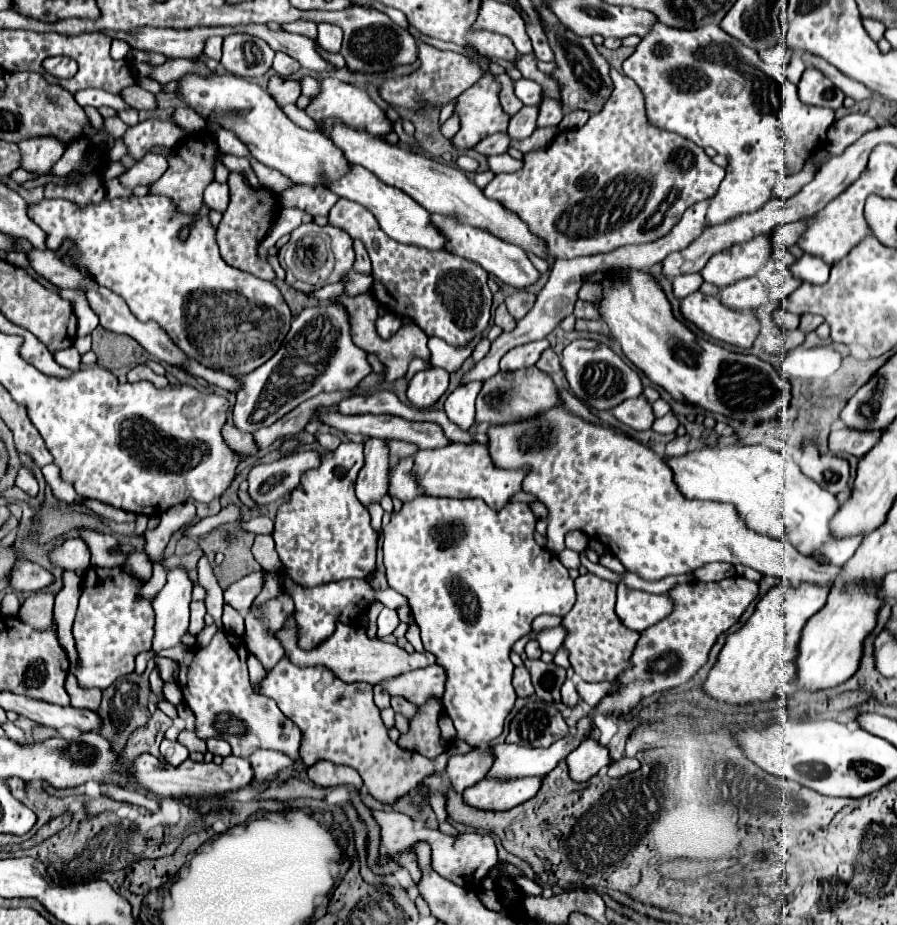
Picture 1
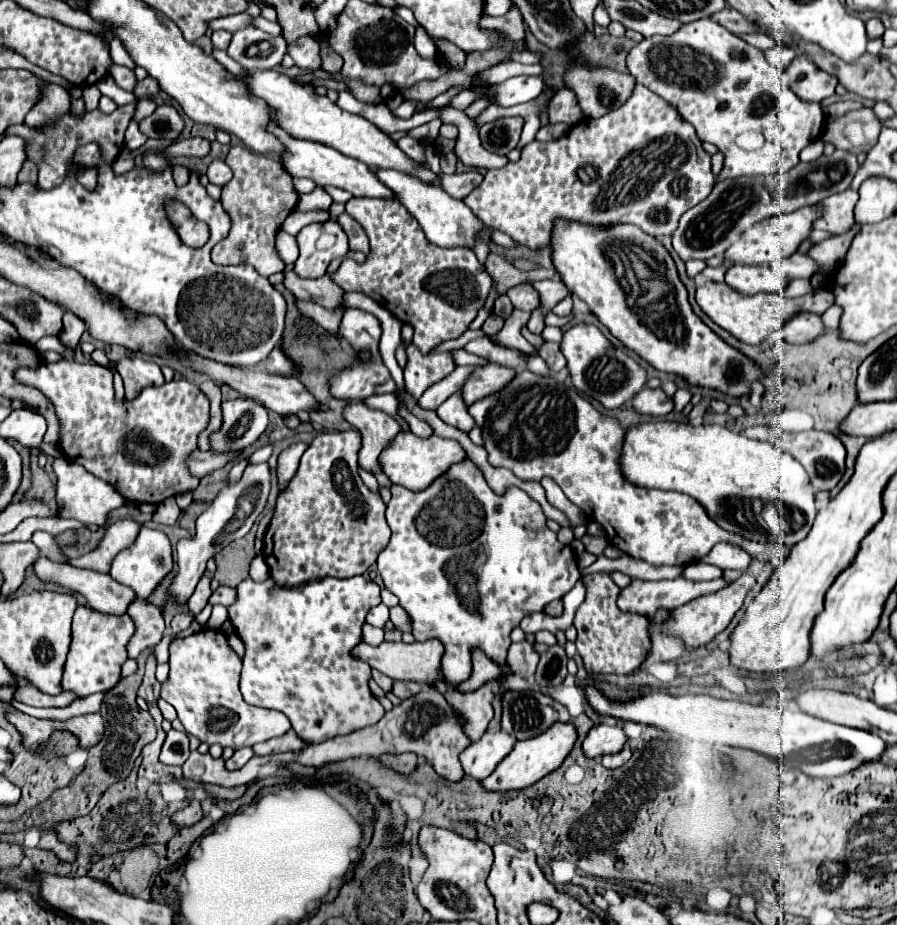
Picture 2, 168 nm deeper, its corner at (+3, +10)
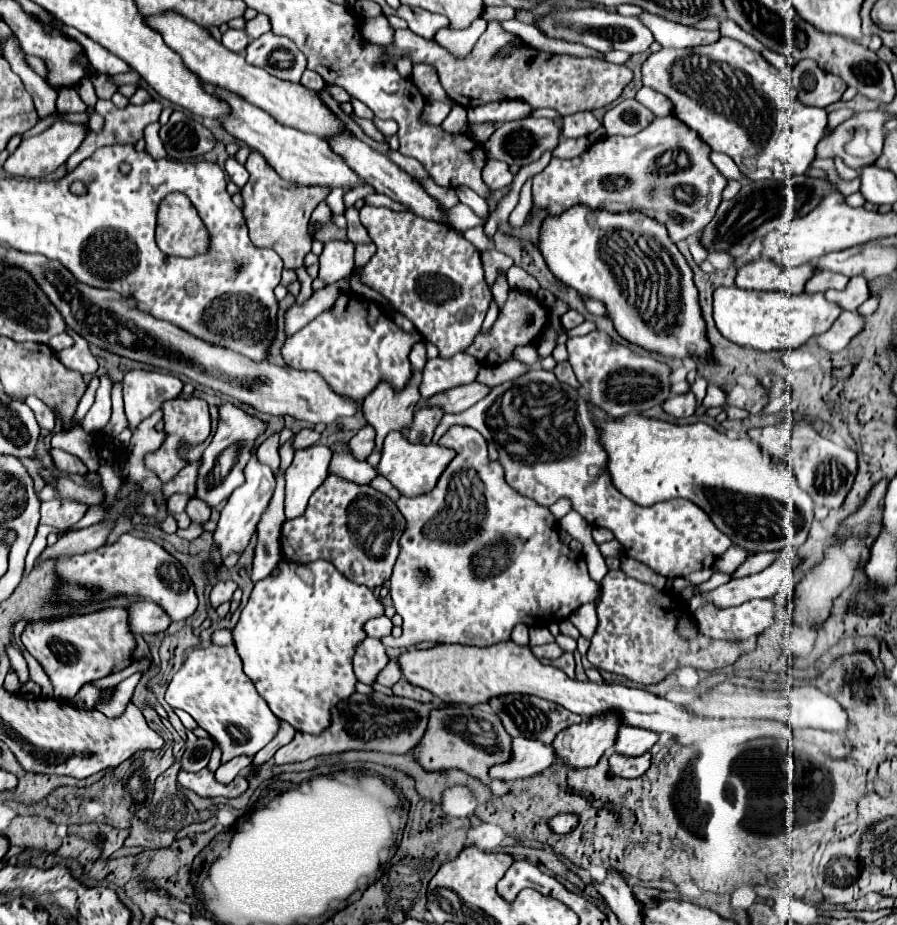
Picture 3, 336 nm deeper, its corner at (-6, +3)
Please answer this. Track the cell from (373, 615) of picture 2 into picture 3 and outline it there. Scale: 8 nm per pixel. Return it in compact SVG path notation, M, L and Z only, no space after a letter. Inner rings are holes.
M382 615L382 617L370 619L370 621L364 625L364 631L366 631L366 635L368 635L368 637L382 639L382 637L390 635L392 627L394 627L394 625L392 625L392 621L390 621L386 615Z

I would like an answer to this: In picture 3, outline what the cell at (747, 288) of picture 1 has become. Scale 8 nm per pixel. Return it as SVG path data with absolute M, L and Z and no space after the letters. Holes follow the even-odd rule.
M756 259L738 269L736 285L740 289L754 291L784 291L802 293L806 281L814 275L810 265L800 265L792 269L780 269L766 259Z

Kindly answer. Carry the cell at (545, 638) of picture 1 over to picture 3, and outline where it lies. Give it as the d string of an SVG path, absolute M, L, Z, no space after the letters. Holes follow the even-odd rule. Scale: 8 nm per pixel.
M590 543L588 547L584 547L584 557L586 557L586 563L588 563L588 571L590 571L592 581L602 583L604 575L608 573L608 567L604 563L602 553L598 551L598 545L596 543Z

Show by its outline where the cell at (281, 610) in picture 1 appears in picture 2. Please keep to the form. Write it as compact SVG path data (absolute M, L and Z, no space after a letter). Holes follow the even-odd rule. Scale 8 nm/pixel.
M357 430L323 432L301 458L301 466L287 490L277 498L275 516L263 538L263 558L271 568L271 578L277 584L295 586L315 578L335 576L351 578L365 574L375 564L379 552L387 546L391 536L385 522L385 502L379 494L371 492L357 474L357 452L361 450L361 436Z

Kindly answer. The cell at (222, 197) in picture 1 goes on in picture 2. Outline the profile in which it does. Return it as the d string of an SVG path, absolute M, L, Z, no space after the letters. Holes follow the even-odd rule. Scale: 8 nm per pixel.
M213 160L209 164L209 170L207 170L207 176L213 184L217 186L225 186L229 180L231 180L231 168L223 162L223 160Z

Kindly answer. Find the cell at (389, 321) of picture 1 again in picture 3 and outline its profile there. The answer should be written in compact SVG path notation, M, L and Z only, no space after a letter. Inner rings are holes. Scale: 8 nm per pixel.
M346 291L330 311L320 313L314 321L294 333L284 343L282 355L292 369L314 371L322 375L338 395L362 401L382 381L392 383L396 391L406 387L412 375L408 351L418 341L420 335L416 331L400 331L378 303Z

